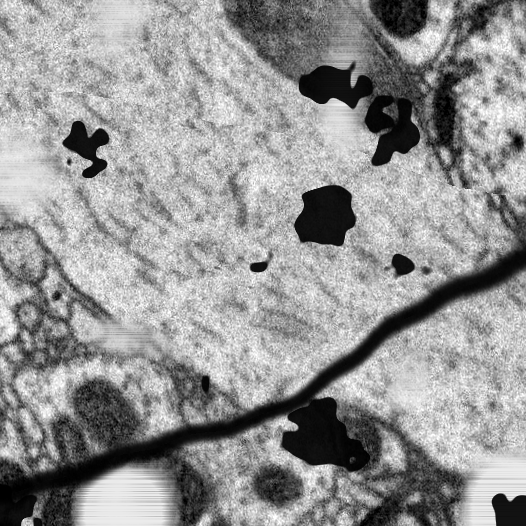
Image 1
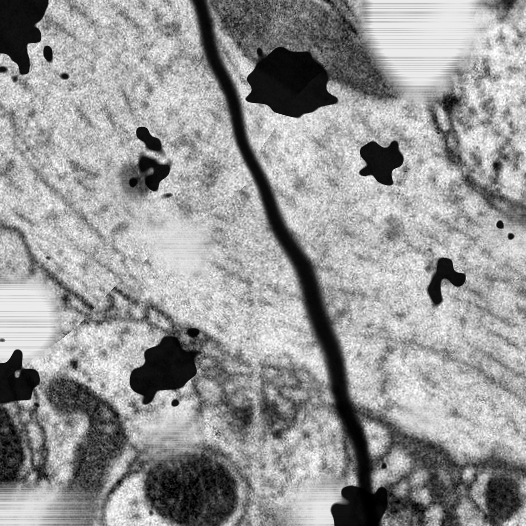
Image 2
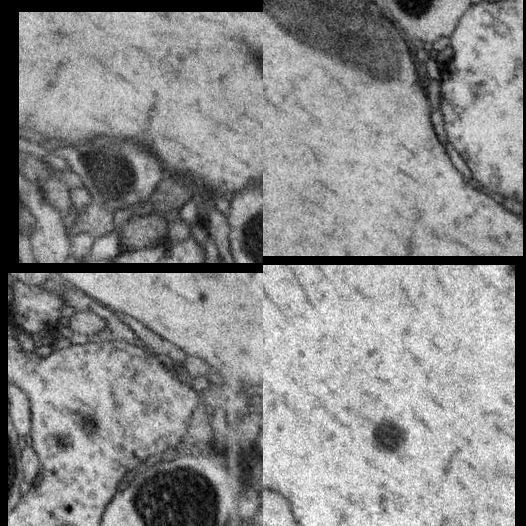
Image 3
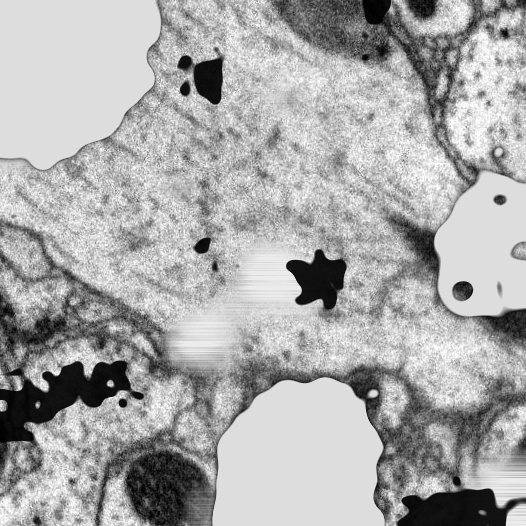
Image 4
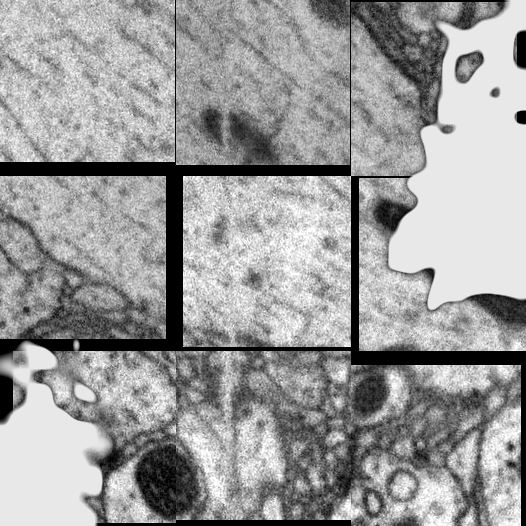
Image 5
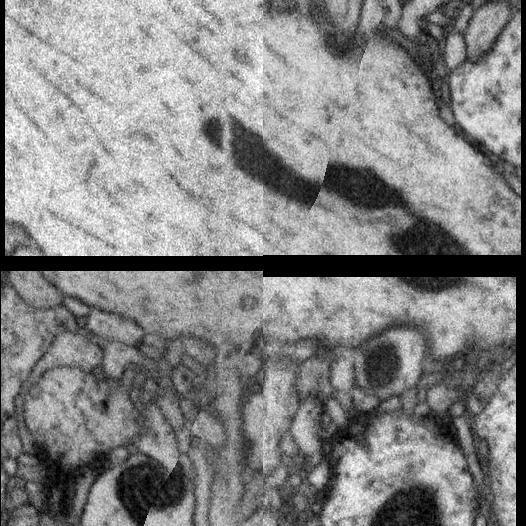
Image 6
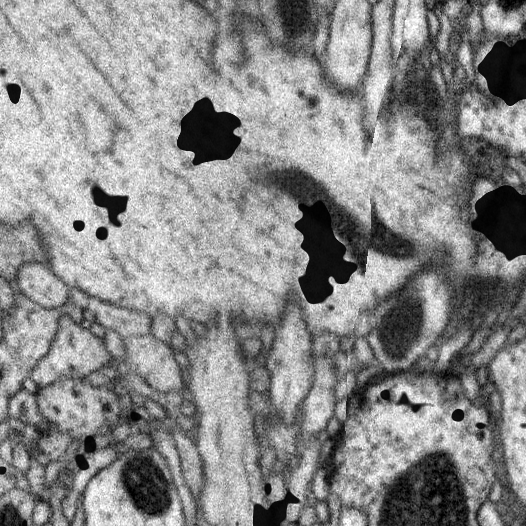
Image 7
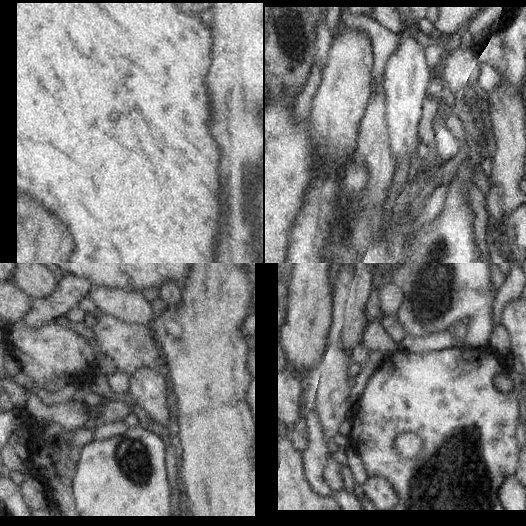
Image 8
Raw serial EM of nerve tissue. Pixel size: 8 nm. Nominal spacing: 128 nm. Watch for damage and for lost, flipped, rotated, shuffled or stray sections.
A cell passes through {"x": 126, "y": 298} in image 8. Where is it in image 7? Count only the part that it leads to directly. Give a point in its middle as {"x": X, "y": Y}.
{"x": 127, "y": 323}

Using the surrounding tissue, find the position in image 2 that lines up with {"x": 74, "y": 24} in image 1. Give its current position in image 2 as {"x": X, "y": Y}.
{"x": 95, "y": 23}

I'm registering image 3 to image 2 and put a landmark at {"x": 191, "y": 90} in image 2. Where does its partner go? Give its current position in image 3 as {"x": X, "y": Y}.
{"x": 439, "y": 348}

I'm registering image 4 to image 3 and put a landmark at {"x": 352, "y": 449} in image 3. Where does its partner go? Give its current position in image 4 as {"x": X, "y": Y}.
{"x": 100, "y": 185}

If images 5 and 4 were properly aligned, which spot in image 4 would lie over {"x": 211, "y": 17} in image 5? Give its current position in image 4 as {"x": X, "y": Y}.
{"x": 212, "y": 28}

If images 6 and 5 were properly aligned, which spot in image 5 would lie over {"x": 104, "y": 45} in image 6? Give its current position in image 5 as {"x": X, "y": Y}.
{"x": 103, "y": 28}

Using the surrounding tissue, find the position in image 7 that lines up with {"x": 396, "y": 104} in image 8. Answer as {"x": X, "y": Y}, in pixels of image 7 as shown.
{"x": 403, "y": 71}

